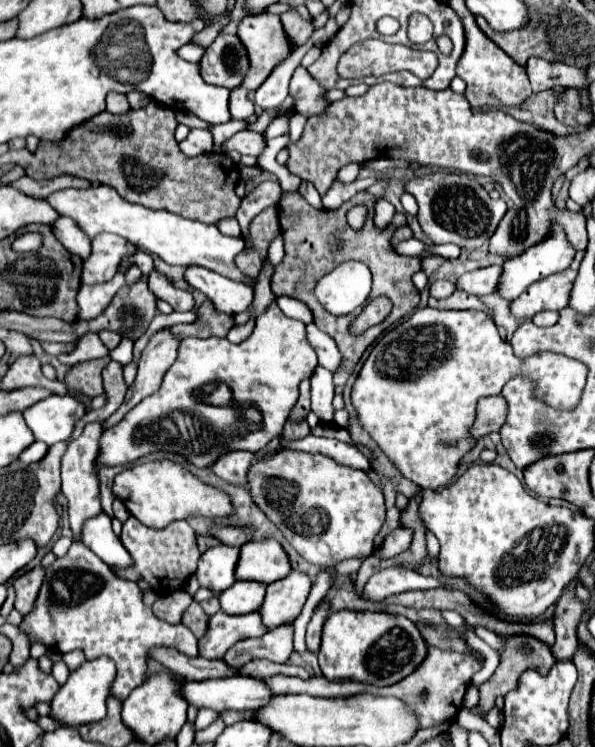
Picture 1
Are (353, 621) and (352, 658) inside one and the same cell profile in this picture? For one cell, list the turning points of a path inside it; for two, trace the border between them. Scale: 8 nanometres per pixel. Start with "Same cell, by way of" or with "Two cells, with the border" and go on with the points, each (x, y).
Same cell, by way of (354, 641)

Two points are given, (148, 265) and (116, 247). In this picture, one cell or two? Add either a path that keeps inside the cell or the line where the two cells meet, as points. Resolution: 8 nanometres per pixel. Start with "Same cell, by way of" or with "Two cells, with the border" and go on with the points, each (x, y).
Two cells, with the border (118, 273), (119, 267), (122, 265), (123, 259), (131, 255), (131, 253), (134, 253), (137, 249)

